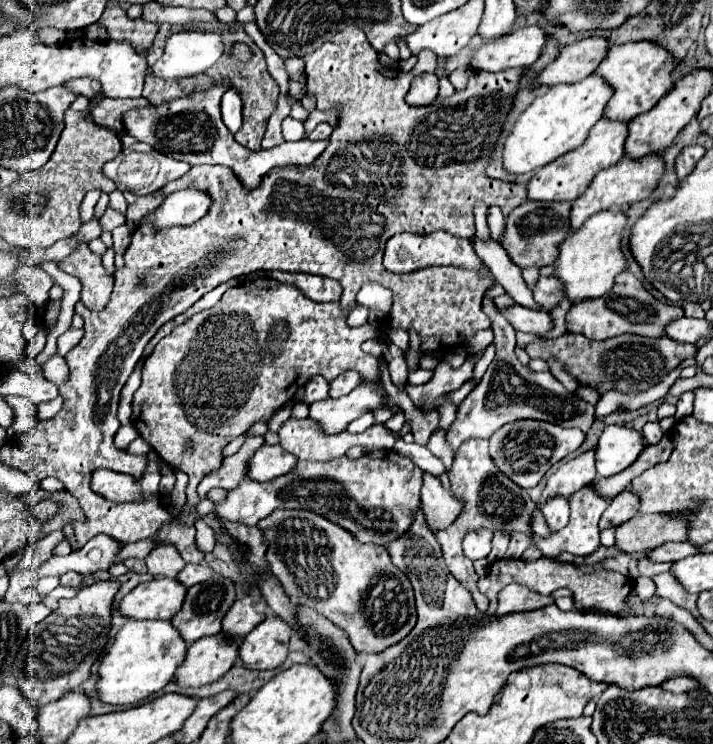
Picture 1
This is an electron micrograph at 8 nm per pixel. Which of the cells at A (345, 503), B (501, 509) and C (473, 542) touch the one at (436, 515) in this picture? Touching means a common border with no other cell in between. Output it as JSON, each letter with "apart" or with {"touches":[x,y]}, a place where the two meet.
{"A":{"touches":[420,488]},"B":{"touches":[457,515]},"C":"apart"}

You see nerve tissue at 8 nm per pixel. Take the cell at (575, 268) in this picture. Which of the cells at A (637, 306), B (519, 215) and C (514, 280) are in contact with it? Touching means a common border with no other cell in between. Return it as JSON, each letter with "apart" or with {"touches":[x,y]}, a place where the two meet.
{"A":{"touches":[606,292]},"B":{"touches":[559,247]},"C":"apart"}

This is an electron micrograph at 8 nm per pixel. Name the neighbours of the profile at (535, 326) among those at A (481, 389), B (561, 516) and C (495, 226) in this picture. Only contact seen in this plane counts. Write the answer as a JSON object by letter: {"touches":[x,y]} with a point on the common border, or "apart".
{"A":{"touches":[508,321]},"B":"apart","C":"apart"}

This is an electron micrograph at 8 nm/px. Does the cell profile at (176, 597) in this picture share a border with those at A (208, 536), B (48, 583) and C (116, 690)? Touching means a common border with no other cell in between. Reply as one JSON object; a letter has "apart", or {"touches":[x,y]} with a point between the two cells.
{"A":"apart","B":"apart","C":{"touches":[150,619]}}

